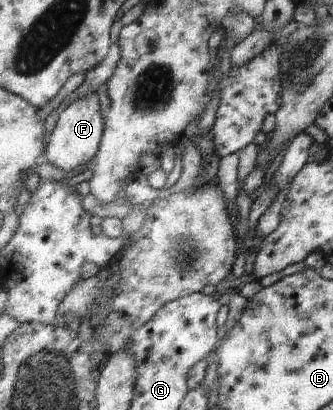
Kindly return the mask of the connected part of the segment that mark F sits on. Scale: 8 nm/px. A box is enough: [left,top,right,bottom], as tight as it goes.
[44,91,108,172]

